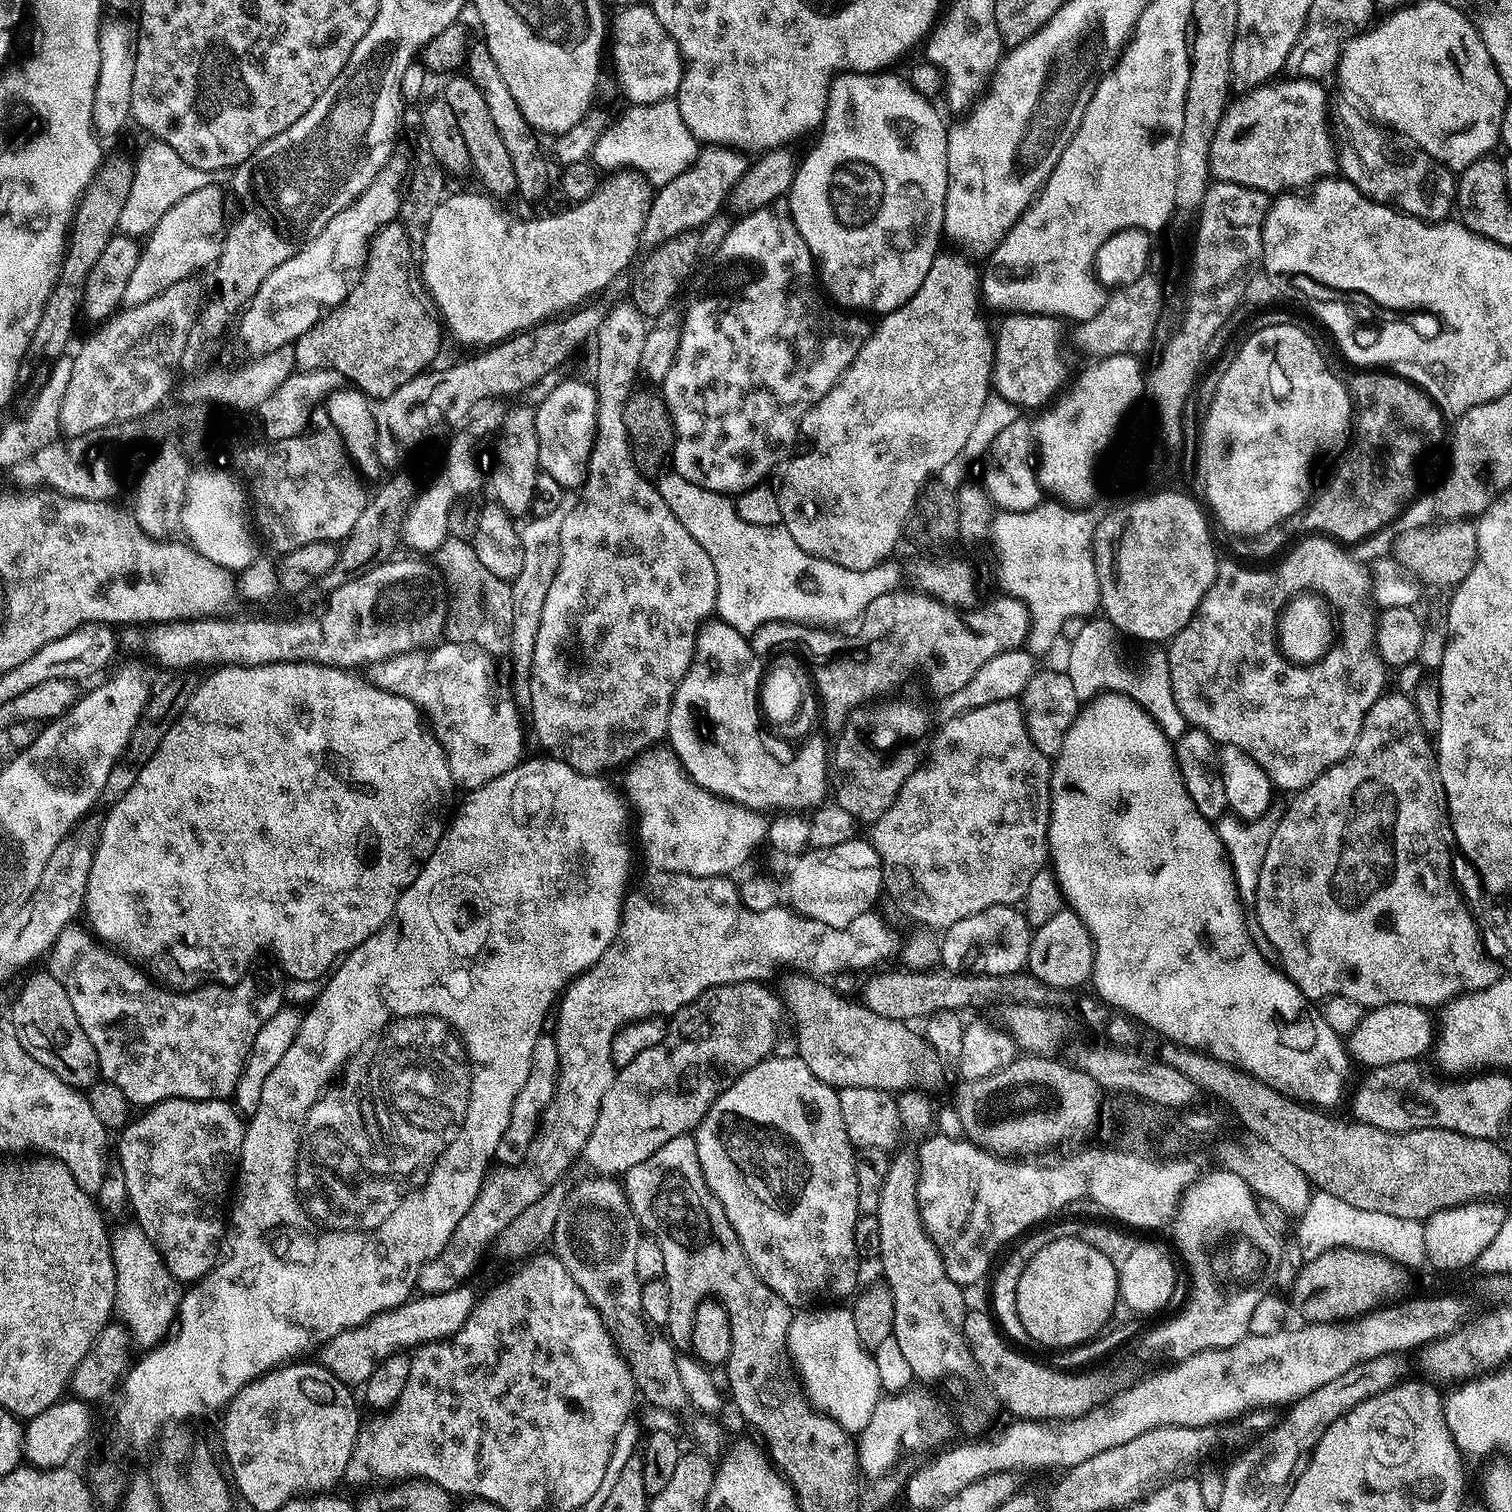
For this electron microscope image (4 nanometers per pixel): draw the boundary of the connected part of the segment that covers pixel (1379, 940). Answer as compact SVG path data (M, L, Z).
M1389 691L1387 694L1380 696L1374 702L1374 706L1370 706L1370 710L1364 719L1364 729L1358 734L1358 738L1352 747L1352 753L1348 755L1342 762L1338 762L1334 766L1330 766L1318 778L1314 778L1314 782L1310 782L1310 786L1306 786L1300 792L1295 793L1291 797L1292 800L1288 804L1288 809L1275 821L1275 828L1272 837L1270 838L1266 854L1262 858L1262 870L1258 874L1258 886L1254 895L1254 903L1256 902L1256 920L1260 923L1260 932L1266 939L1272 943L1274 951L1280 955L1278 959L1279 967L1284 975L1290 977L1298 986L1298 990L1310 1002L1320 1002L1330 996L1341 996L1342 998L1353 1000L1354 1002L1363 1005L1365 1009L1377 1008L1383 1004L1417 1004L1425 1010L1435 1009L1437 1006L1443 1006L1450 1000L1456 999L1457 996L1465 992L1477 992L1478 990L1486 990L1486 986L1494 986L1494 982L1498 982L1502 975L1500 964L1484 949L1484 940L1480 937L1480 928L1476 925L1476 920L1472 917L1472 908L1466 903L1461 896L1460 888L1456 885L1455 878L1452 876L1452 860L1454 857L1453 849L1450 847L1449 841L1446 839L1446 832L1440 829L1440 823L1443 825L1446 820L1448 811L1448 803L1444 800L1444 787L1440 781L1440 773L1436 770L1436 754L1434 751L1433 741L1430 739L1429 733L1424 731L1420 715L1416 709L1413 697L1411 695L1403 696L1400 692Z

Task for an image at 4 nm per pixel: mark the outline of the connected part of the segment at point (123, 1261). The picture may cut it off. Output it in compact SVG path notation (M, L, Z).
M132 1222L129 1224L114 1228L110 1236L115 1266L113 1313L115 1319L128 1331L133 1345L147 1352L155 1349L171 1331L179 1313L182 1286L170 1274L160 1252L140 1226Z

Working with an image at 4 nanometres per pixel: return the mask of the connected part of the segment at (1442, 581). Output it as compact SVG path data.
M1471 519L1439 522L1433 528L1408 528L1396 540L1391 555L1407 575L1421 585L1455 589L1476 562L1476 530Z

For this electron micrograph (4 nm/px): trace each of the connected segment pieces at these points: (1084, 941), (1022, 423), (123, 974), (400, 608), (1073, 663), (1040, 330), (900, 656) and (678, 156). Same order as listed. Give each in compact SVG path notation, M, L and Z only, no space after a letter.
M1070 910L1054 914L1046 926L1033 931L1026 968L1046 986L1063 990L1076 988L1079 984L1087 985L1092 979L1093 966L1094 946L1090 934L1082 920Z
M1019 418L1012 426L1007 426L983 453L985 456L982 487L1000 512L1034 510L1042 502L1042 489L1037 469L1034 467L1034 457L1038 452L1034 443L1034 428L1025 420Z
M70 926L66 930L62 930L62 934L58 934L56 945L53 946L50 953L50 961L52 960L50 971L54 978L58 978L58 982L62 982L62 990L66 990L66 994L70 994L70 1006L74 1006L74 1014L78 1014L78 1022L82 1022L82 1030L86 1030L86 1038L90 1038L90 1042L98 1054L101 1077L114 1086L118 1086L118 1090L122 1090L122 1094L126 1094L129 1105L132 1106L136 1106L136 1104L151 1106L160 1104L164 1100L222 1100L231 1097L236 1091L240 1075L244 1073L244 1064L248 1061L248 1055L254 1046L254 1038L258 1034L258 1030L262 1030L264 1023L285 1003L285 981L283 979L267 980L264 976L256 977L255 974L252 974L231 986L209 982L199 988L193 988L190 992L169 990L151 979L148 973L137 967L129 957L101 943L87 927L84 927L85 929L76 927Z
M393 558L385 563L369 567L360 573L356 579L346 582L340 588L331 589L328 605L324 608L324 614L320 620L306 620L304 622L290 622L288 624L278 624L274 620L230 620L225 618L205 618L203 620L172 620L168 624L153 624L148 627L128 626L119 633L118 640L121 645L124 644L130 651L136 652L141 648L152 660L157 660L164 668L200 668L203 664L212 664L211 666L223 666L226 664L243 664L251 666L254 664L299 664L307 662L309 664L325 664L331 668L343 668L345 670L356 670L359 664L369 666L376 664L381 660L390 659L392 656L402 655L404 652L415 652L419 649L429 649L433 647L444 636L444 624L448 621L448 600L446 599L446 589L442 583L441 577L437 571L429 564L423 564L423 559L412 558L416 560L400 560Z
M1098 616L1083 624L1085 625L1072 642L1068 660L1064 665L1064 671L1080 699L1089 700L1104 691L1122 692L1146 709L1168 737L1179 738L1183 735L1188 728L1188 723L1178 710L1177 703L1174 702L1167 651L1161 647L1152 646L1149 647L1152 649L1144 654L1128 659L1122 649L1116 648L1117 631L1107 617Z
M1008 314L1000 329L995 329L996 362L992 365L992 383L997 396L1017 405L1020 410L1045 407L1065 387L1064 360L1060 357L1061 321L1054 316Z
M897 590L870 602L853 636L831 636L831 631L820 626L775 620L751 633L750 643L761 658L773 654L804 658L807 652L832 652L825 660L812 664L810 673L816 679L823 727L825 724L836 734L853 713L871 705L875 696L892 698L908 683L920 683L936 698L943 698L961 690L996 655L1019 649L1028 639L1028 611L1020 600L1007 594L1001 597L985 608L977 607L967 620L967 615L932 596Z
M675 99L659 100L653 104L632 104L596 137L590 160L597 169L631 170L640 172L653 189L659 190L685 172L702 151L701 145L682 122L682 110Z

